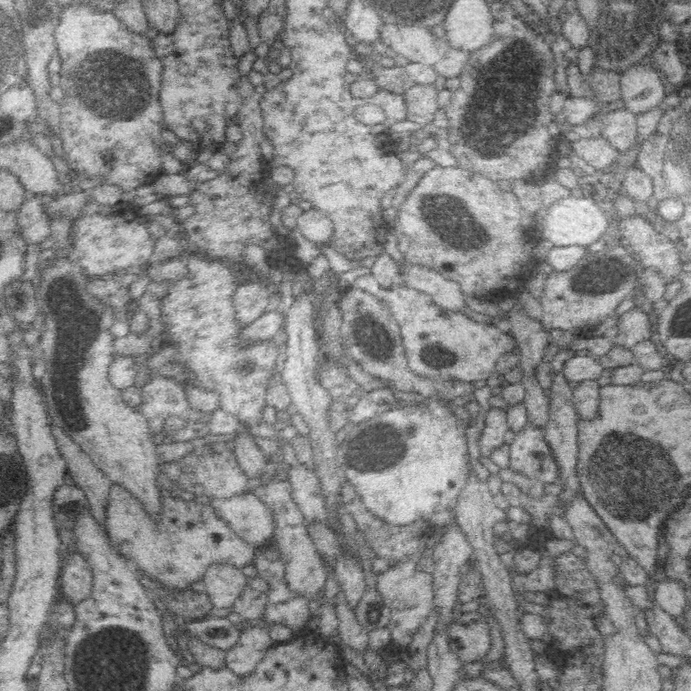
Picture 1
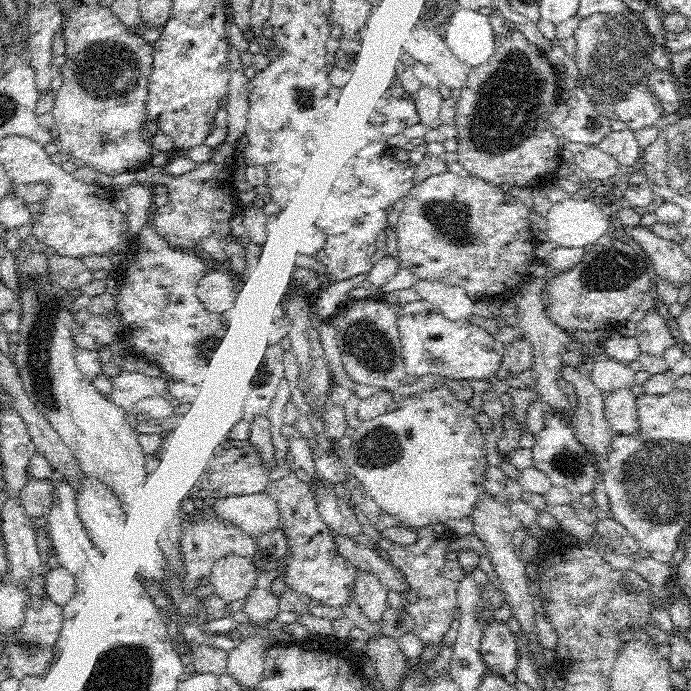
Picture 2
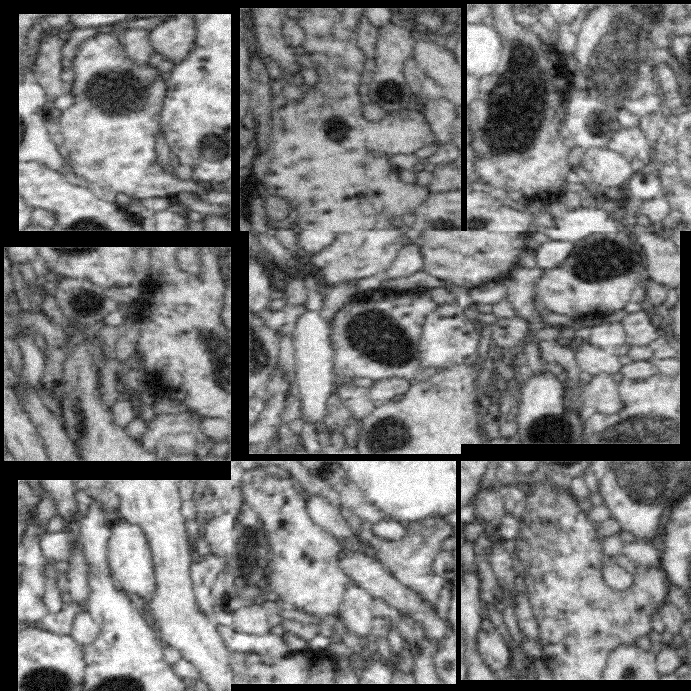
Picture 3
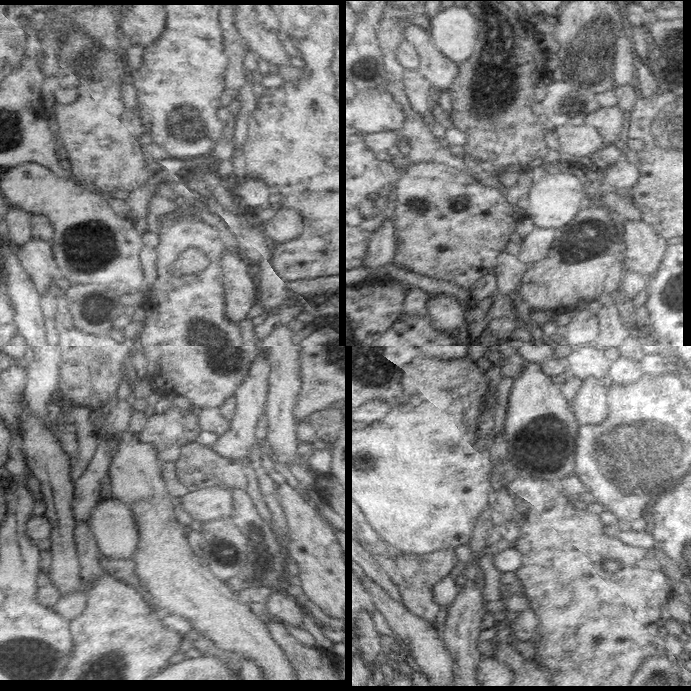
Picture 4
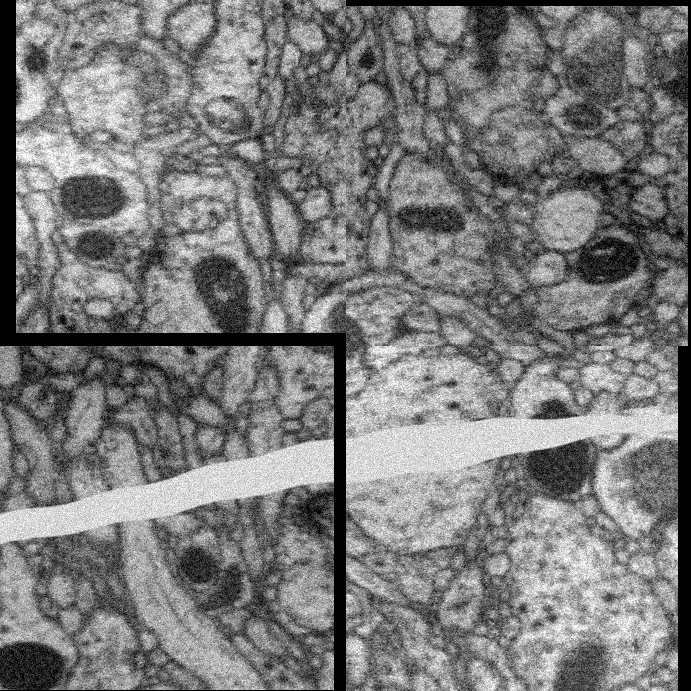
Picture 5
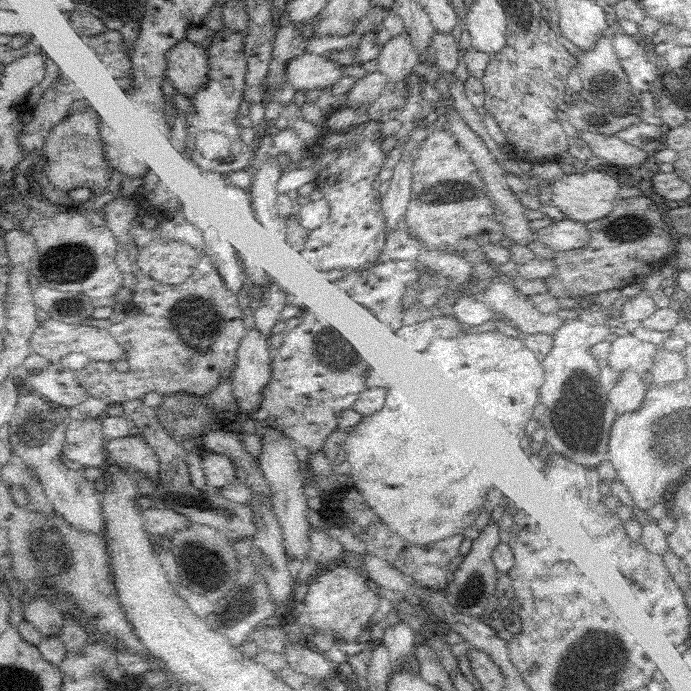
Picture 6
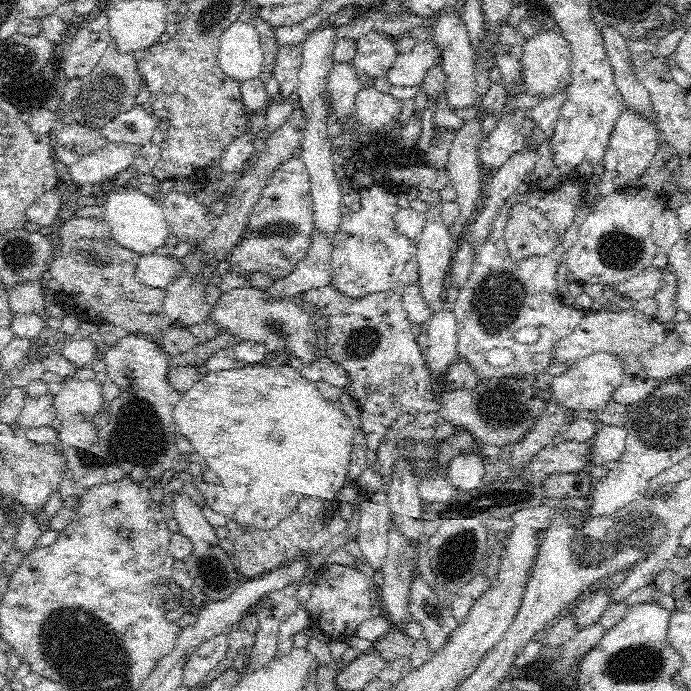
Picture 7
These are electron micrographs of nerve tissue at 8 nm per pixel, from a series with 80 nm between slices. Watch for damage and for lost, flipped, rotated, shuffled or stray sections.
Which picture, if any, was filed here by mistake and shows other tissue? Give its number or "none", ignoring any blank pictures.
none

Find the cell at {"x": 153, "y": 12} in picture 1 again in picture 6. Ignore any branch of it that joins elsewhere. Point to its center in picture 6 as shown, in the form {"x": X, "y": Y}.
{"x": 187, "y": 65}

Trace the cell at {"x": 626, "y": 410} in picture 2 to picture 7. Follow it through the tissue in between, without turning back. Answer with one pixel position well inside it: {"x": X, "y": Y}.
{"x": 74, "y": 435}

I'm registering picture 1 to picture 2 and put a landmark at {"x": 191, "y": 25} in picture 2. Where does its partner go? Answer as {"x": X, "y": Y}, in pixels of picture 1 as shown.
{"x": 197, "y": 44}

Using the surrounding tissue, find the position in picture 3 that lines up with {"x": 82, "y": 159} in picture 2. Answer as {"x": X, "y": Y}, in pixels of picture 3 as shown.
{"x": 101, "y": 181}

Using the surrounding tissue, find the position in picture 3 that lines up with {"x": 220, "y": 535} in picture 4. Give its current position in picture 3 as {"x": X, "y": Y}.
{"x": 227, "y": 575}

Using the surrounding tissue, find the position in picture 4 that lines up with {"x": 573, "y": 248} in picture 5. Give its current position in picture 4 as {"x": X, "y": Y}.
{"x": 558, "y": 224}

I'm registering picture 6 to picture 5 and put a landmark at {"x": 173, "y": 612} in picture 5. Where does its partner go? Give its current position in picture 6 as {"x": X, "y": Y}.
{"x": 179, "y": 629}

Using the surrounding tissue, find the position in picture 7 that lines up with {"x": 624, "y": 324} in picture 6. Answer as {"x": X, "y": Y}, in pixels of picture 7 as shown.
{"x": 95, "y": 364}

